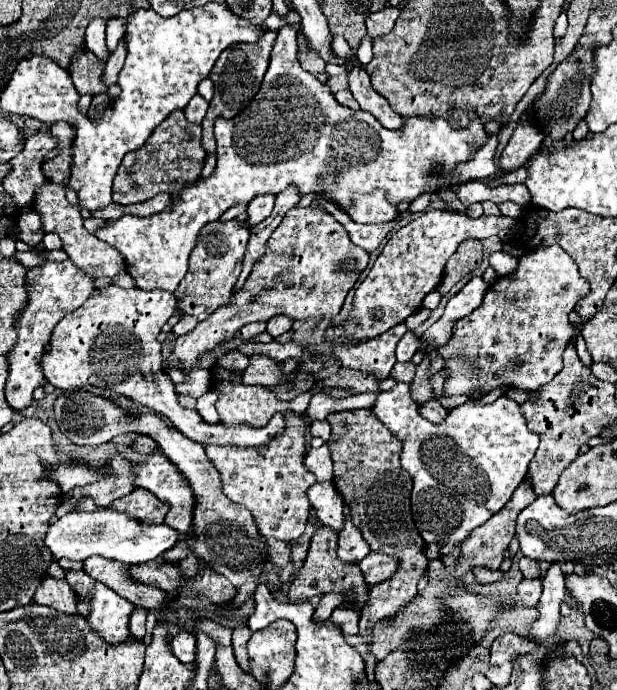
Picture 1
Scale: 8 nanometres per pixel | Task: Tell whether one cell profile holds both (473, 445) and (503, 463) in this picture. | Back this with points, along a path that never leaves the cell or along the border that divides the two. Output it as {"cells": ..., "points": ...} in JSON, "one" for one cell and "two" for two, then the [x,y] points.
{"cells":"one","points":[[488,452]]}

